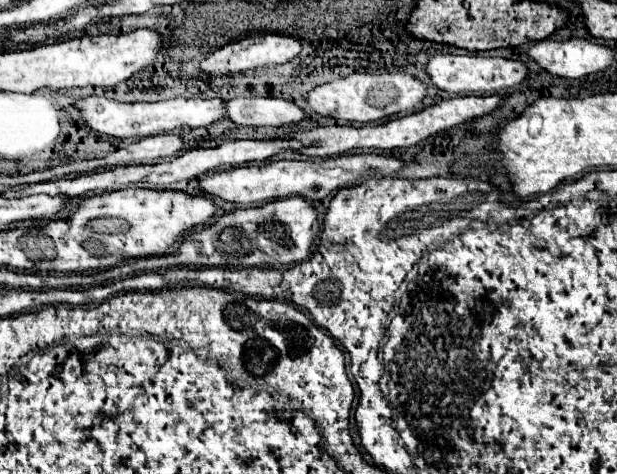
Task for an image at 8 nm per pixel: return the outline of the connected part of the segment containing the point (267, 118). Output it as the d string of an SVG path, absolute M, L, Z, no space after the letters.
M237 97L227 101L229 119L239 125L287 125L307 121L309 115L293 101L275 97Z

